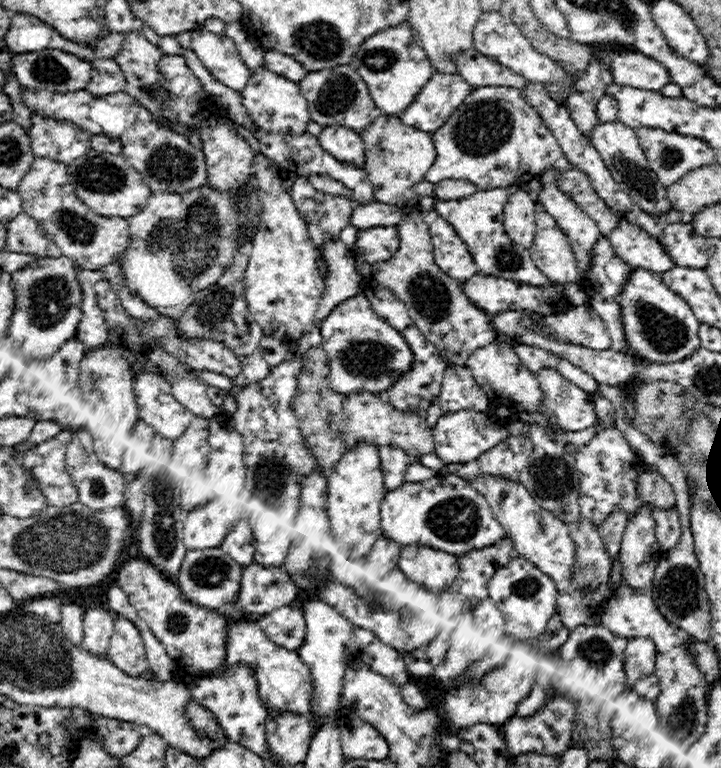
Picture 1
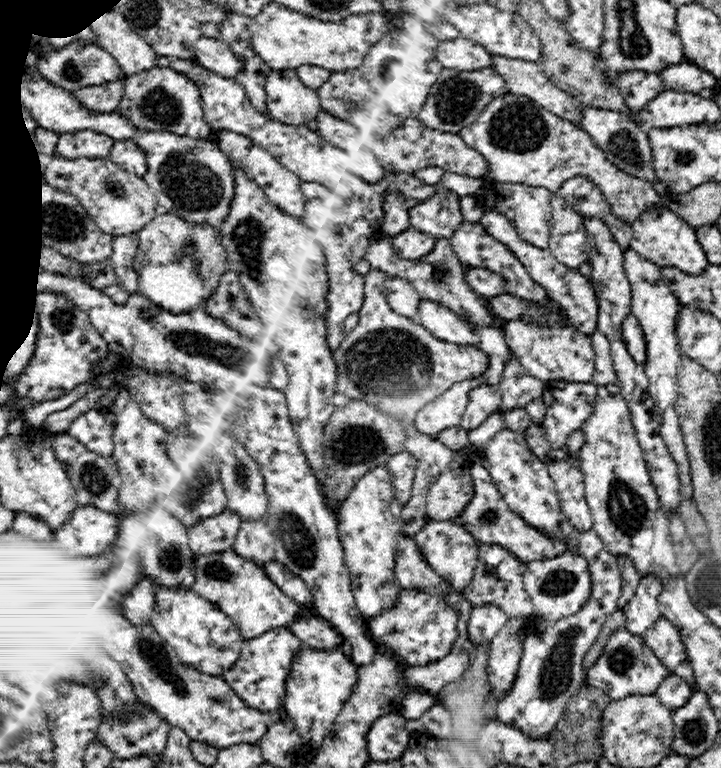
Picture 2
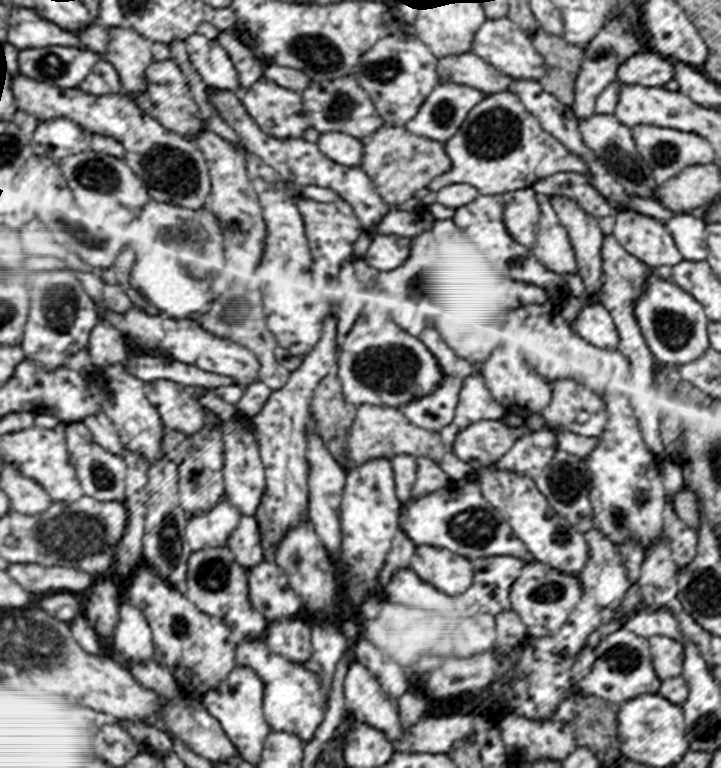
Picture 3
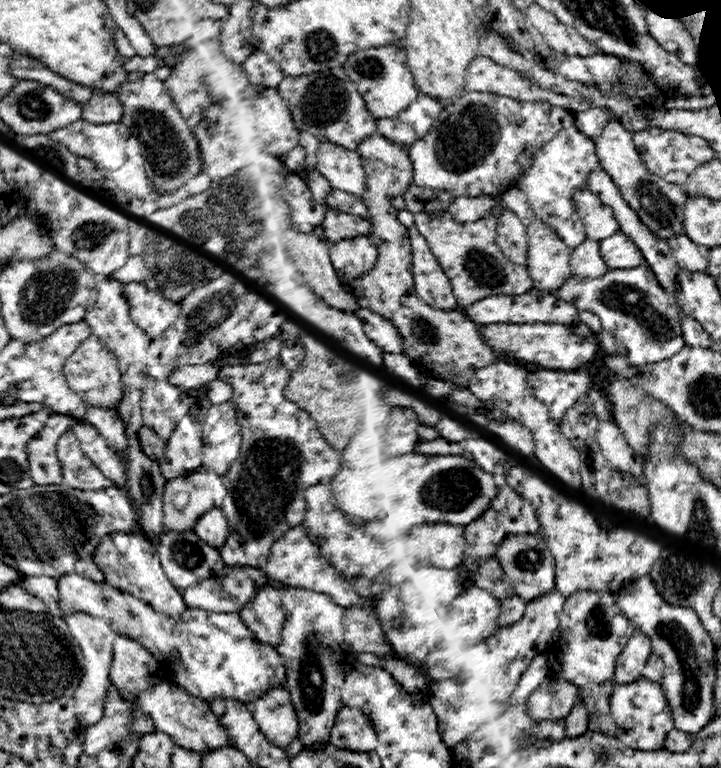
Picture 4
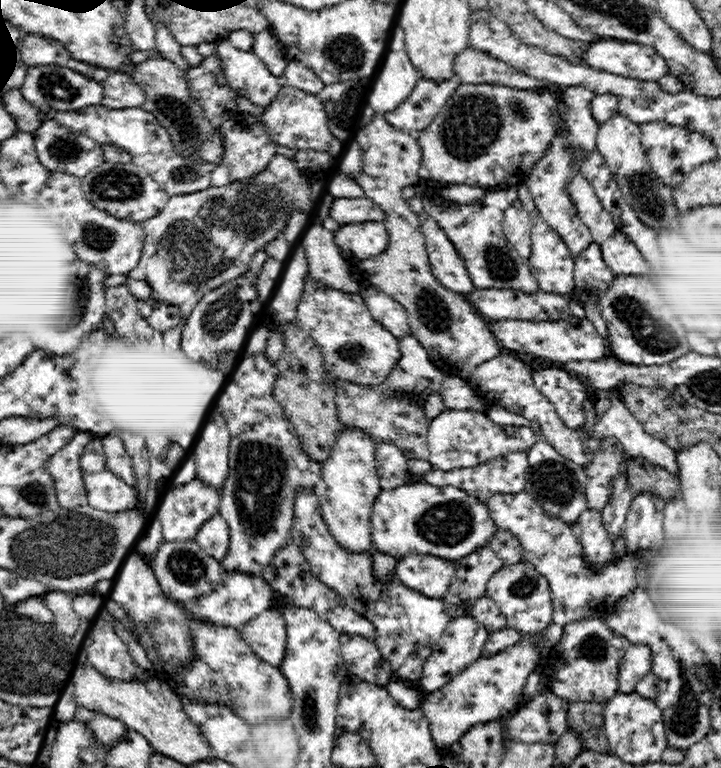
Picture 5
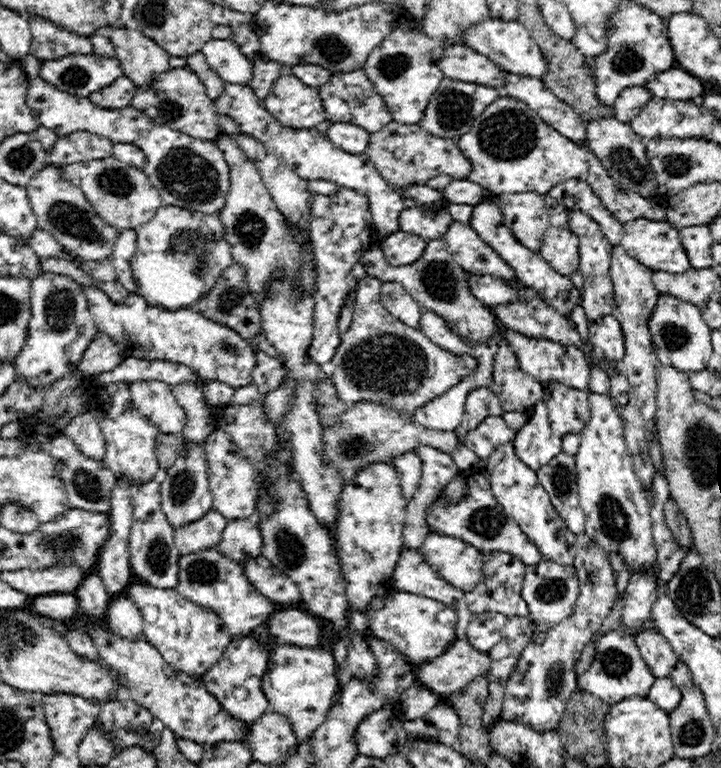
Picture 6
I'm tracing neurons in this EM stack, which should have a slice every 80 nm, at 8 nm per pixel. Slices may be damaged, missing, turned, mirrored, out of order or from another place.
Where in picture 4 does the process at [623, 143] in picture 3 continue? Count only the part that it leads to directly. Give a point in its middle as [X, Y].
[660, 205]

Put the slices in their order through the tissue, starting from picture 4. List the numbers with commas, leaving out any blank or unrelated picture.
4, 5, 1, 3, 6, 2

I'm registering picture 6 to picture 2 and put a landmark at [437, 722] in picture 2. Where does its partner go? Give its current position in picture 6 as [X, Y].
[444, 723]

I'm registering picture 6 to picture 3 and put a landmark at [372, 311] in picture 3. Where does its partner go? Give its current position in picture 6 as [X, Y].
[365, 305]

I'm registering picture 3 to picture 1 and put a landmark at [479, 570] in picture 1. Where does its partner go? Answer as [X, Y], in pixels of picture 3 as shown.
[490, 575]

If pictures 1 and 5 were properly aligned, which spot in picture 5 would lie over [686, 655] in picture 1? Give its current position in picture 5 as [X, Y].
[690, 656]

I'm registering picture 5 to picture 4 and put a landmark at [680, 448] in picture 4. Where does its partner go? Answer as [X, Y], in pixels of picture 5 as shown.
[693, 430]

